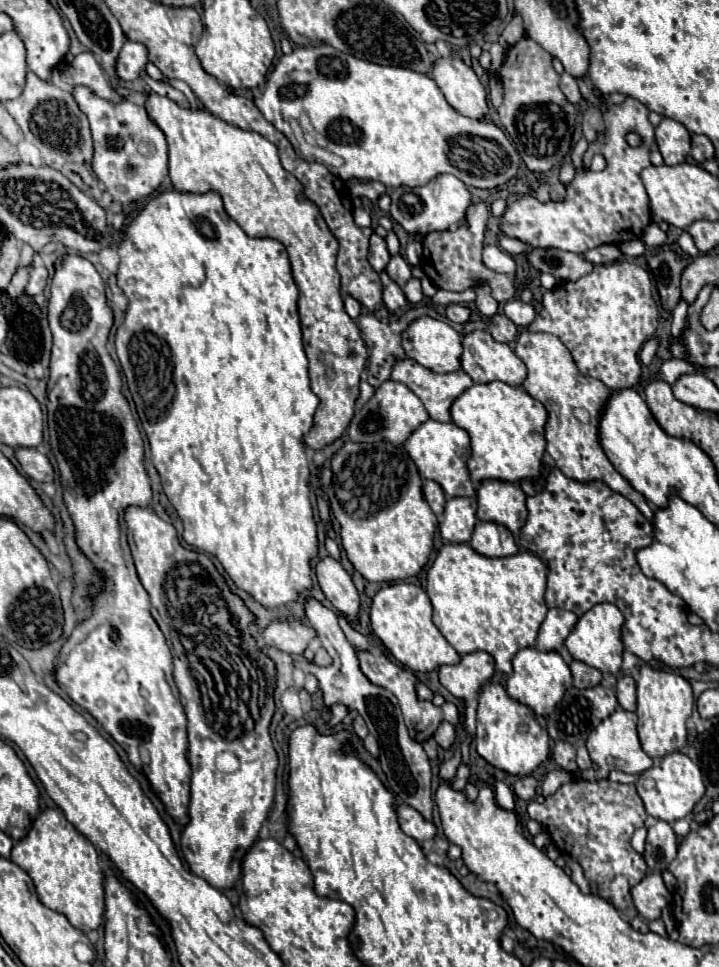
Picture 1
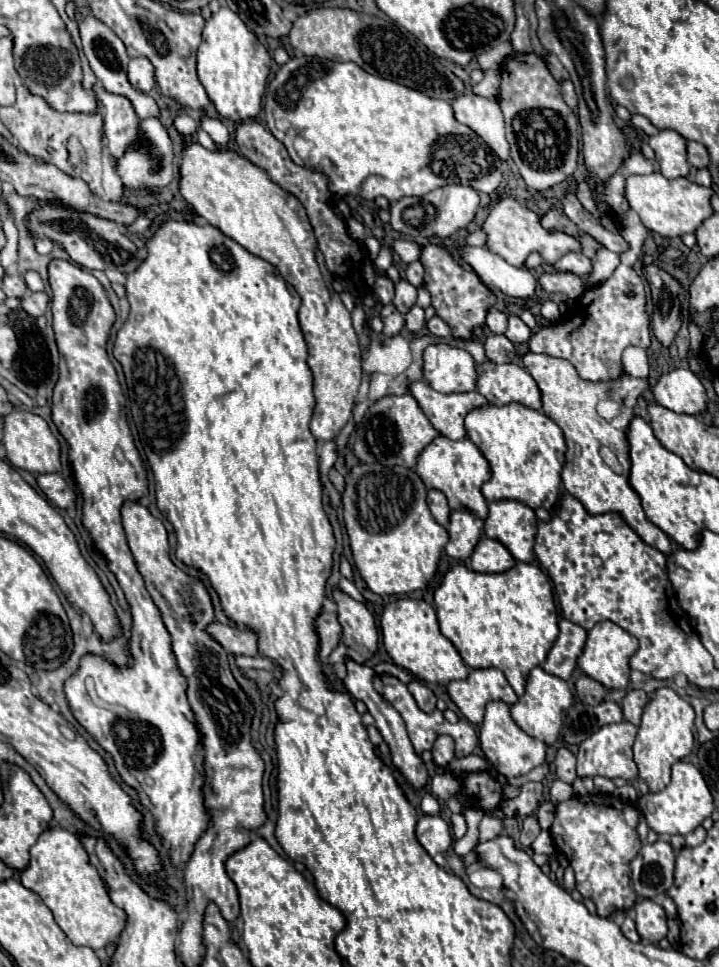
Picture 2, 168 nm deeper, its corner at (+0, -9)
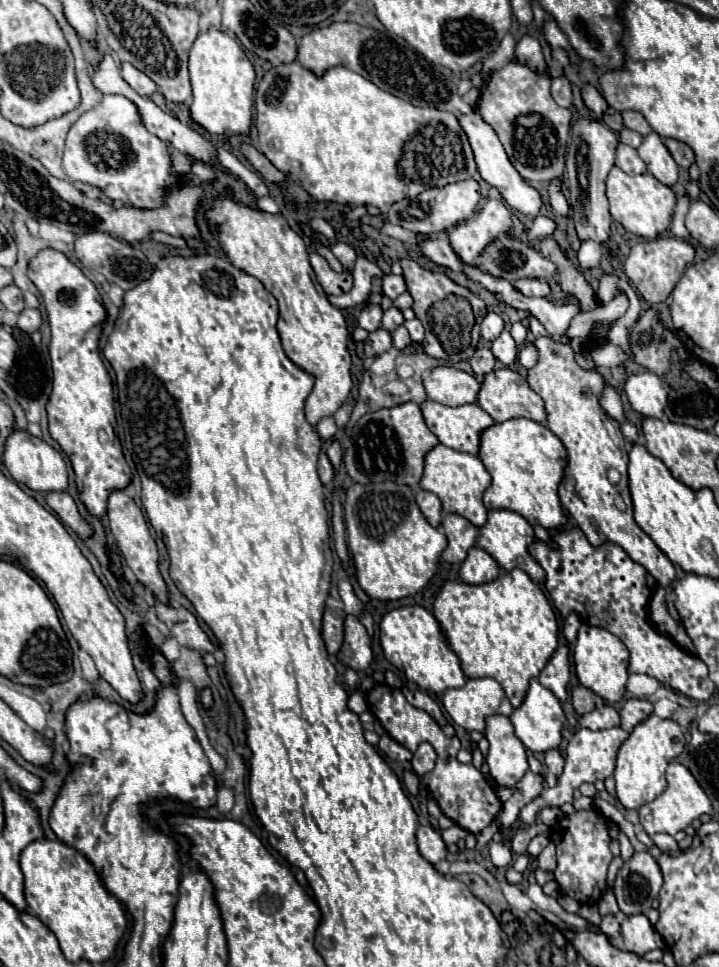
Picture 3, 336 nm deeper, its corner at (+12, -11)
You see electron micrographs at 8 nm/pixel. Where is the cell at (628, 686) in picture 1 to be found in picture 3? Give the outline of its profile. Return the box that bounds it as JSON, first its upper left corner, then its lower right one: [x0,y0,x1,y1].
[621,699,653,733]

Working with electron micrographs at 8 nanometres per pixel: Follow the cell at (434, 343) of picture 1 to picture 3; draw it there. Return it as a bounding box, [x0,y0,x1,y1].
[423,367,481,407]

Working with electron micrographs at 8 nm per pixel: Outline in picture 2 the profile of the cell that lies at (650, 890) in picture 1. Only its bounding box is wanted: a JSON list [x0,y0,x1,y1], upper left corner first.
[635,899,667,943]

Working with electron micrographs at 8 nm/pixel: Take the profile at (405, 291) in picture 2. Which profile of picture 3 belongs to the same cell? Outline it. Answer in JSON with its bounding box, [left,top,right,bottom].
[381,307,403,333]

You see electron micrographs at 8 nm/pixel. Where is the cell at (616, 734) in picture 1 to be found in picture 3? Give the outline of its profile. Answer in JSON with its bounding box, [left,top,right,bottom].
[519,727,629,827]

